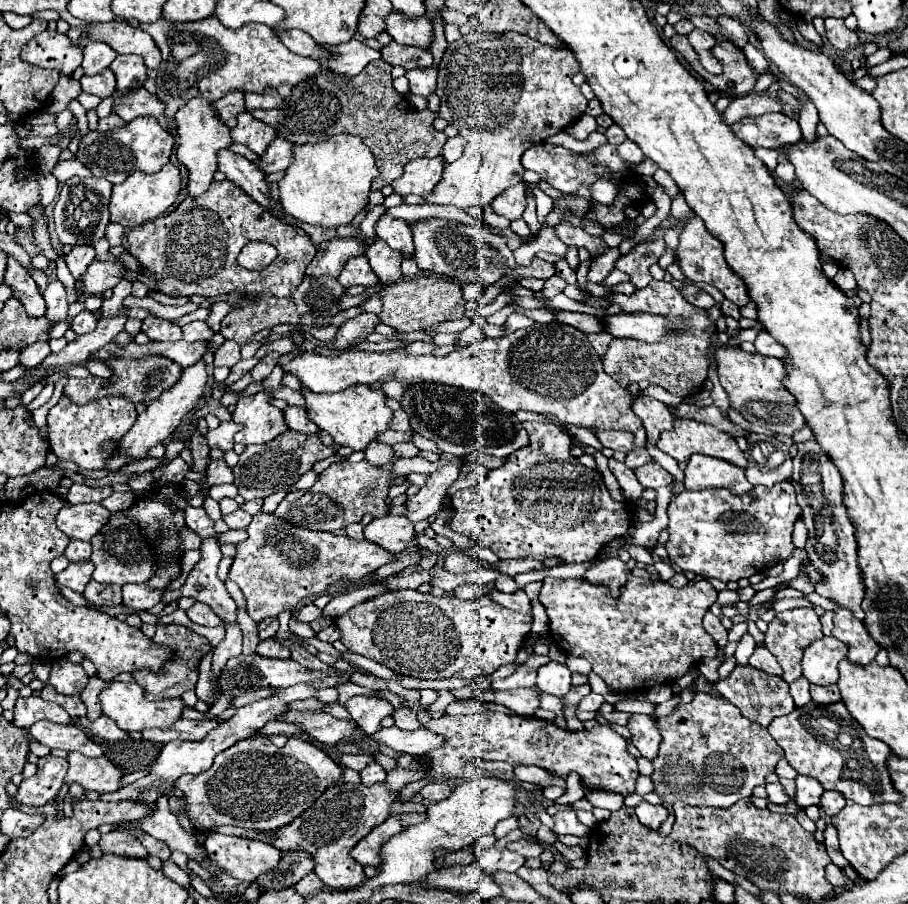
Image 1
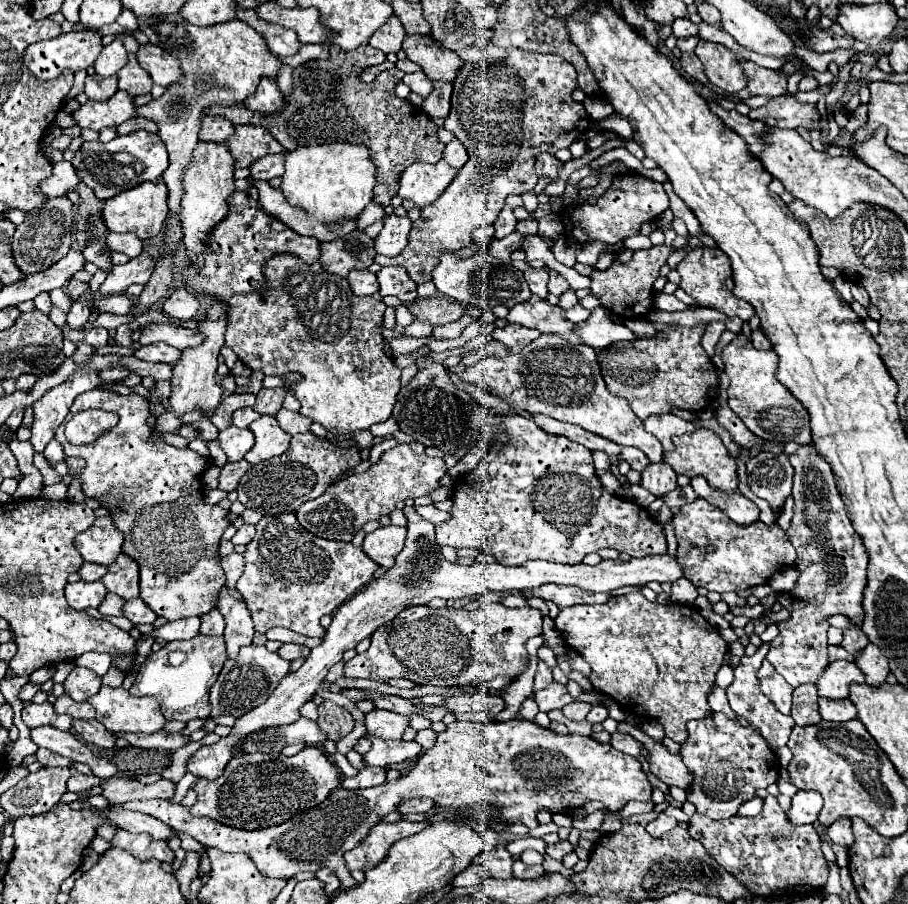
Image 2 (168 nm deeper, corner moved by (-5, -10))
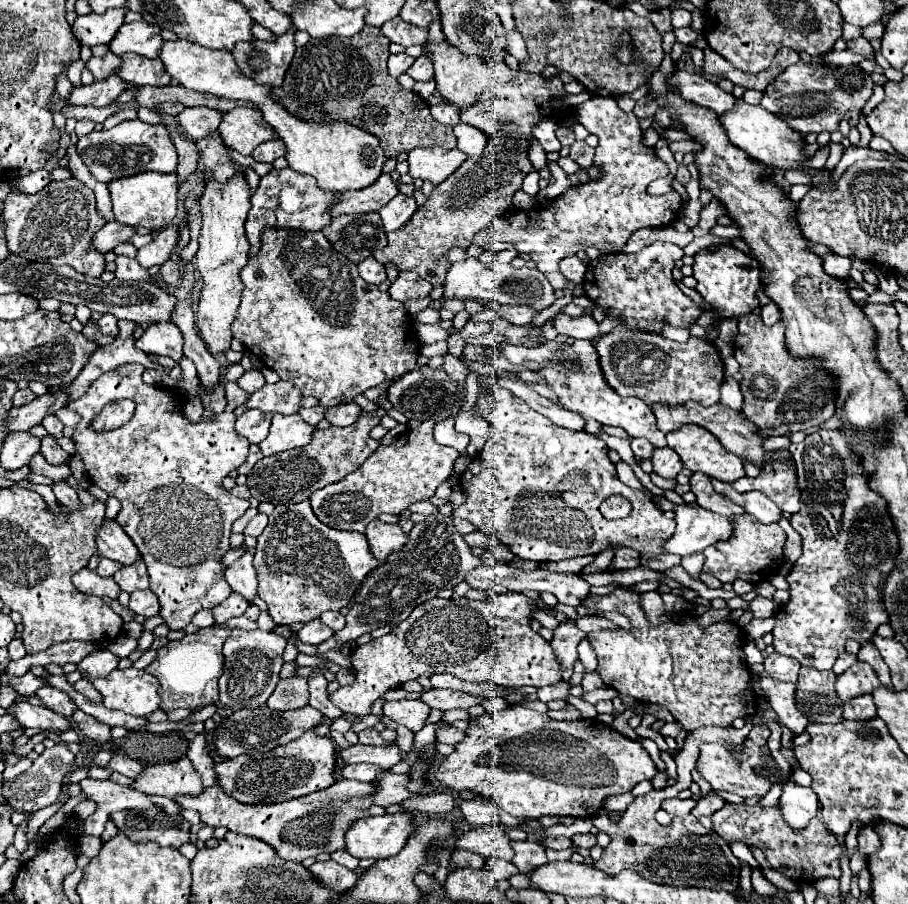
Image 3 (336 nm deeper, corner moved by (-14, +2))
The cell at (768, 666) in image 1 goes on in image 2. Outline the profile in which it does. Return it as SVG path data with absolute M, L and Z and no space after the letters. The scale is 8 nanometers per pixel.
M773 674L771 678L765 678L761 680L761 692L775 704L775 708L781 712L781 714L791 714L791 692L793 688L779 676L779 674Z

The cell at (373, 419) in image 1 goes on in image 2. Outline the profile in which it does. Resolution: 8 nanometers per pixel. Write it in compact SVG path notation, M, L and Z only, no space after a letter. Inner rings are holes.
M275 254L263 266L265 286L257 292L237 294L229 298L229 326L225 334L225 344L239 356L239 360L265 376L279 376L283 386L293 392L301 402L301 416L319 422L337 434L351 434L355 430L367 430L371 424L383 422L391 416L391 410L401 390L401 368L385 352L383 344L383 312L385 304L381 300L359 298L351 292L347 278L325 272L321 262L305 264L295 254ZM297 372L301 380L289 382L285 376Z

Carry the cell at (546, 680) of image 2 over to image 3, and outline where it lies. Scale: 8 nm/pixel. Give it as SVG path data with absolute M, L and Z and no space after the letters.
M562 622L560 628L554 630L554 638L550 642L550 646L554 648L554 656L560 662L560 672L562 672L562 680L570 680L572 670L574 670L574 662L578 658L576 654L576 646L580 644L580 640L586 634L580 632L572 622Z

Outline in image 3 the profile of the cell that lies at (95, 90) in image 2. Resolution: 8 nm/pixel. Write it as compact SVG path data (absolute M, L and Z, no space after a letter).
M106 54L104 58L92 58L88 62L88 70L94 74L94 78L100 82L100 80L106 80L108 76L112 76L114 72L118 72L118 68L122 66L122 60L114 54Z

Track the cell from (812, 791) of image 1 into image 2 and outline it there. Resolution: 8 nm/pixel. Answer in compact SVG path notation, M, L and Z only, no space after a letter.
M799 790L791 800L787 820L791 824L813 824L817 820L821 804L823 804L823 800L821 800L821 796L817 792Z

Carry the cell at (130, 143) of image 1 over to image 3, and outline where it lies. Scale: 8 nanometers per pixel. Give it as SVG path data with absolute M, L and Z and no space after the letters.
M138 118L124 120L110 130L92 130L90 134L80 136L76 144L76 152L88 166L90 174L104 184L148 170L168 174L176 170L176 162L178 162L178 154L170 140L168 128L164 128L164 124L146 124Z

